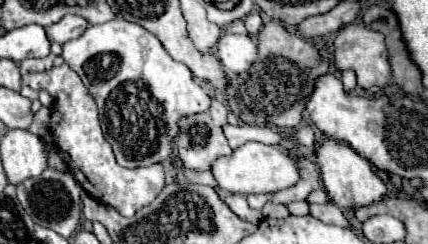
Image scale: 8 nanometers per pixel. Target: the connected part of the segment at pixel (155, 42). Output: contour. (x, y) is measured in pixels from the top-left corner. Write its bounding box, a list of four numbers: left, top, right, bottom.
[63,19,211,169]

